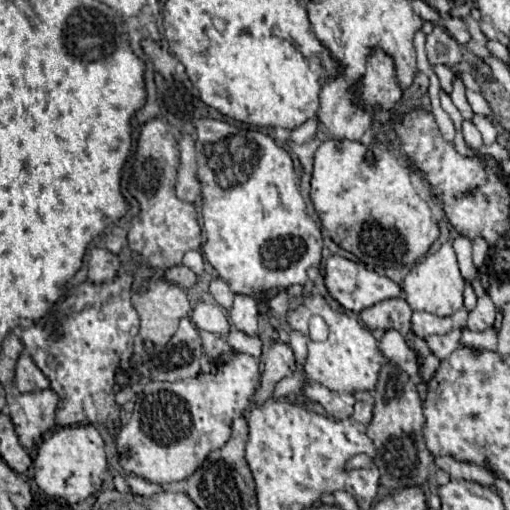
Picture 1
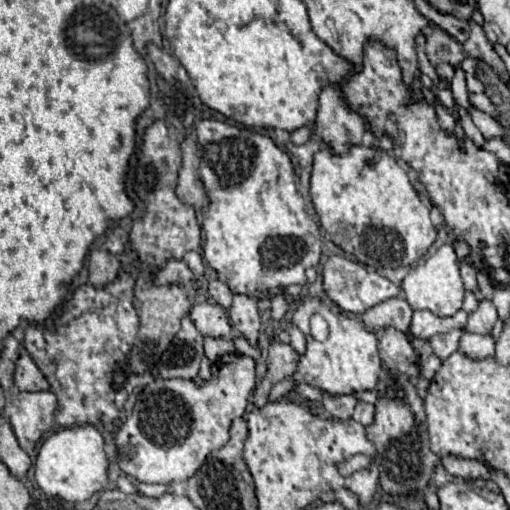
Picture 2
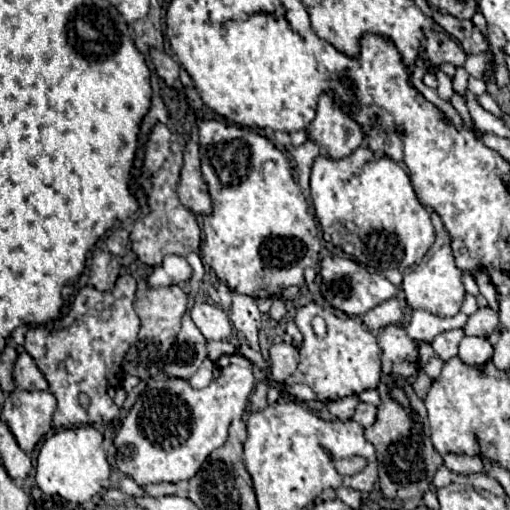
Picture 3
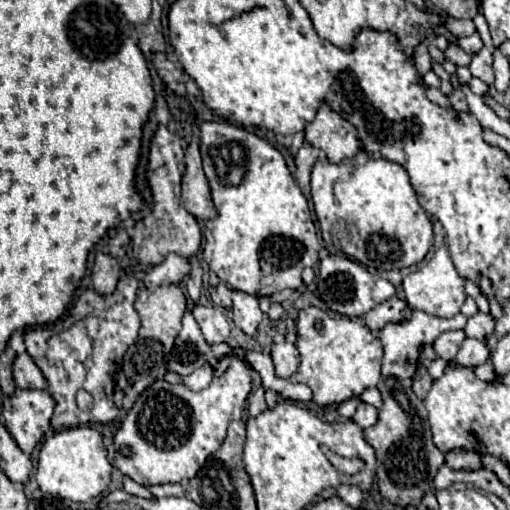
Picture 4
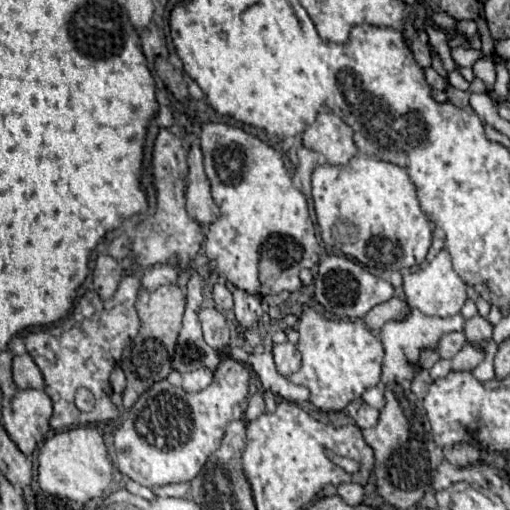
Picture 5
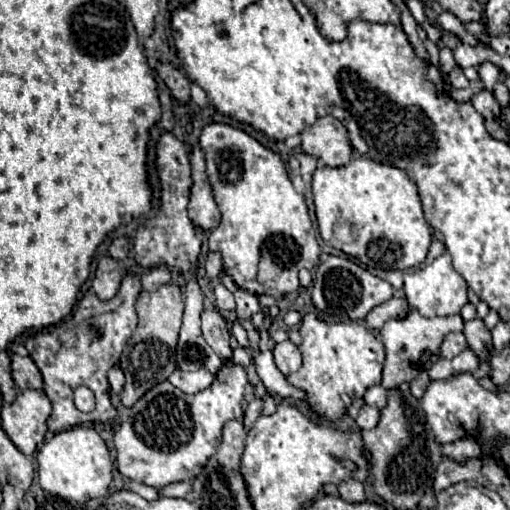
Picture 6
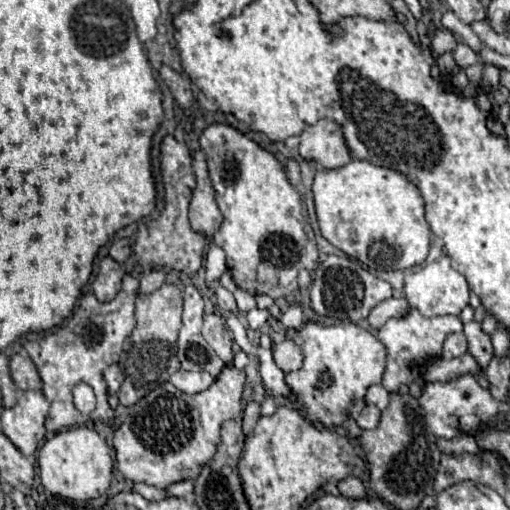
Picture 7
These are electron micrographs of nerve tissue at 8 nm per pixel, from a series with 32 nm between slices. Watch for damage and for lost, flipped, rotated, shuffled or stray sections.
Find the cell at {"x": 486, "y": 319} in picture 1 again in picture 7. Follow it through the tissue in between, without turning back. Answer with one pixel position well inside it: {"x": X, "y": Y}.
{"x": 480, "y": 344}

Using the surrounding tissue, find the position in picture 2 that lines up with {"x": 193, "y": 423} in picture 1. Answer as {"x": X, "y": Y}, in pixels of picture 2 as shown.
{"x": 193, "y": 423}

